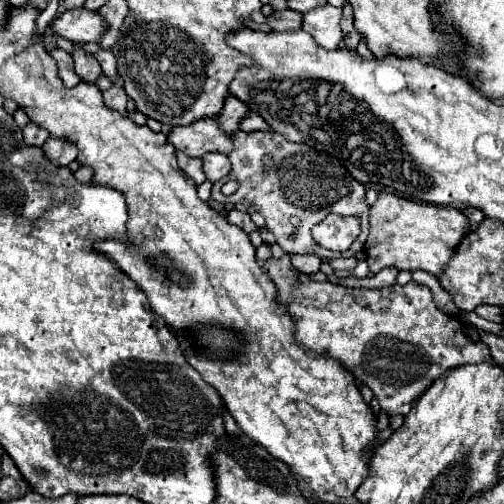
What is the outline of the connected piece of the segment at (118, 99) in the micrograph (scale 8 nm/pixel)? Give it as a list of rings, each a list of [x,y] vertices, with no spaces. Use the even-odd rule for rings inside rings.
[[[114,85],[108,91],[104,91],[104,103],[124,115],[126,113],[126,103],[128,103],[128,95],[126,95],[124,87]]]

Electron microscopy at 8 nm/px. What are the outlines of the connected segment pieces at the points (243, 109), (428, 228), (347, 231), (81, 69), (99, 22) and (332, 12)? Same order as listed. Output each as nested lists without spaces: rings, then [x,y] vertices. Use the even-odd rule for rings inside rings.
[[[230,95],[218,115],[218,123],[222,125],[222,129],[226,133],[238,133],[240,131],[240,121],[248,115],[248,107],[246,103],[242,103],[240,99],[234,99],[234,95]]]
[[[384,191],[370,207],[370,235],[364,245],[366,261],[372,273],[378,273],[384,267],[396,267],[398,271],[424,269],[426,273],[438,277],[446,269],[448,259],[454,257],[454,249],[458,247],[456,243],[460,243],[468,233],[468,219],[462,211],[412,203],[410,199]]]
[[[328,215],[312,229],[312,237],[318,245],[342,253],[350,249],[350,245],[358,239],[358,235],[360,235],[360,219],[344,215]]]
[[[74,45],[72,57],[74,57],[74,63],[76,63],[76,73],[84,81],[92,83],[92,81],[98,79],[98,75],[100,75],[100,63],[96,61],[96,57],[92,53],[86,53],[82,49],[82,45]]]
[[[86,7],[68,9],[54,19],[54,31],[72,43],[92,43],[108,31],[108,23],[98,11]]]
[[[324,5],[324,7],[316,7],[314,11],[304,13],[302,29],[310,33],[318,45],[326,49],[338,49],[344,43],[340,21],[342,21],[342,9]]]

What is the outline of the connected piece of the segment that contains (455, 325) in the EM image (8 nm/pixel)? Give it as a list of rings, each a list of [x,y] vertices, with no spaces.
[[[318,281],[300,283],[294,289],[288,313],[296,319],[298,343],[306,351],[338,359],[374,391],[388,415],[408,415],[412,401],[448,369],[492,361],[488,345],[468,339],[462,323],[442,313],[432,299],[432,291],[416,281],[384,289],[346,289]]]

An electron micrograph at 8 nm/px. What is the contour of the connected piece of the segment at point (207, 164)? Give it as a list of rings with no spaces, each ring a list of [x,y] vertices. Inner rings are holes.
[[[210,153],[202,157],[204,161],[204,173],[208,177],[208,181],[216,183],[218,179],[226,177],[230,173],[230,159],[228,155],[218,155],[218,153]]]

